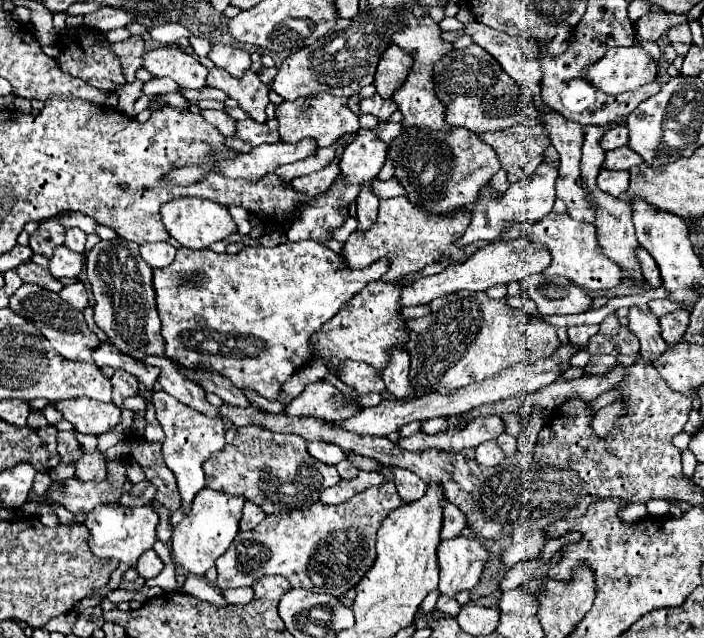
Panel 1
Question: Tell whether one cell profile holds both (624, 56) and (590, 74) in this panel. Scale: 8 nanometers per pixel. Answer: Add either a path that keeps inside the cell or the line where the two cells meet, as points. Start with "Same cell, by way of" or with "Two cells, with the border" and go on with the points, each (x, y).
Same cell, by way of (607, 68)

